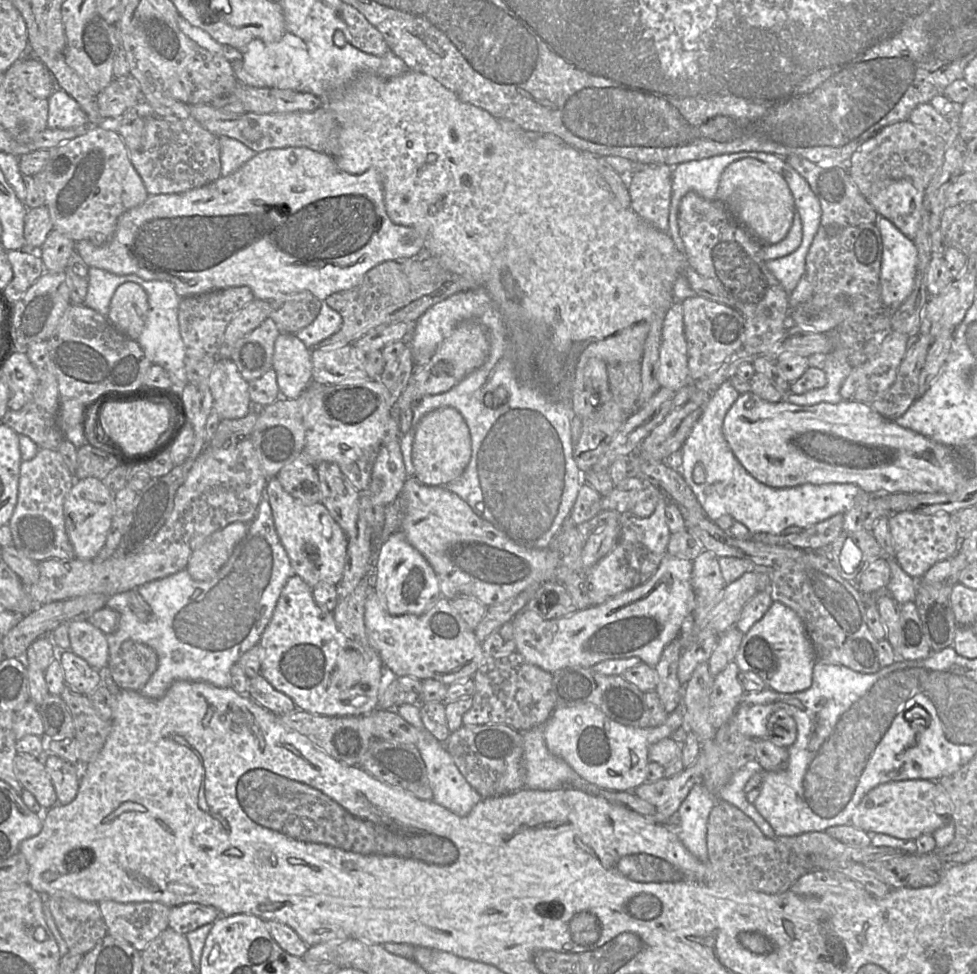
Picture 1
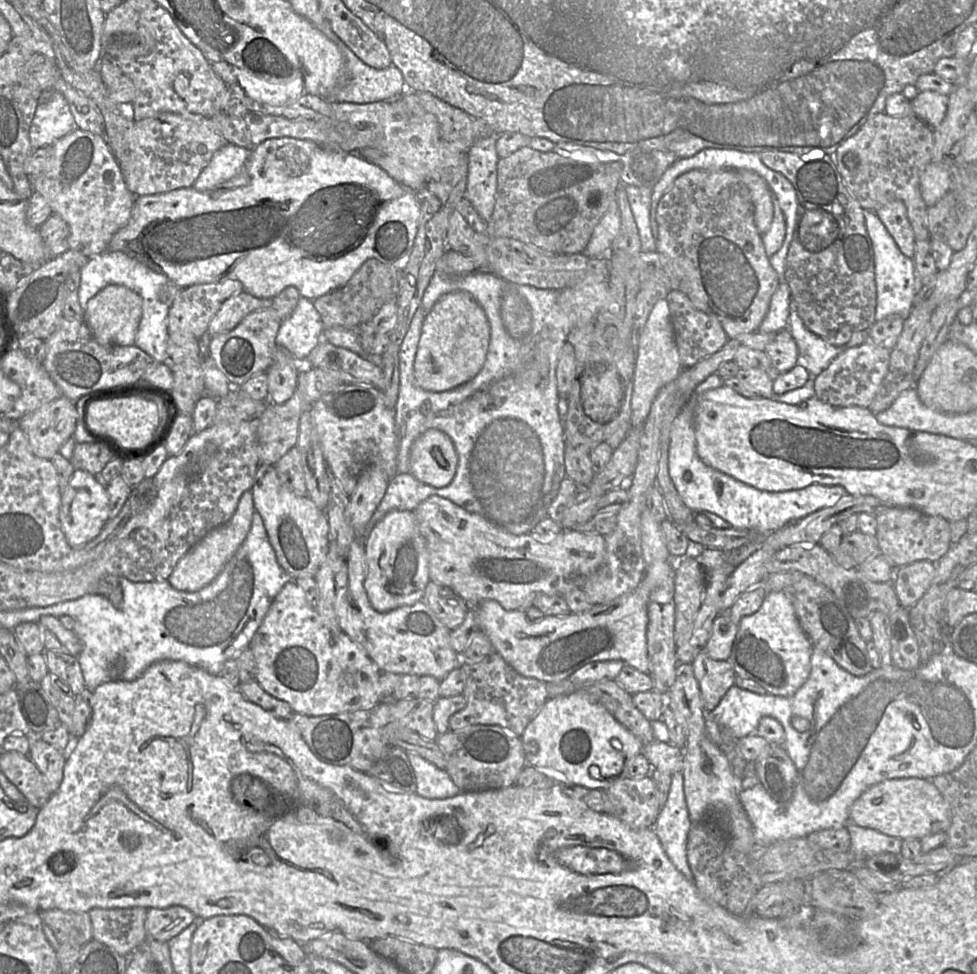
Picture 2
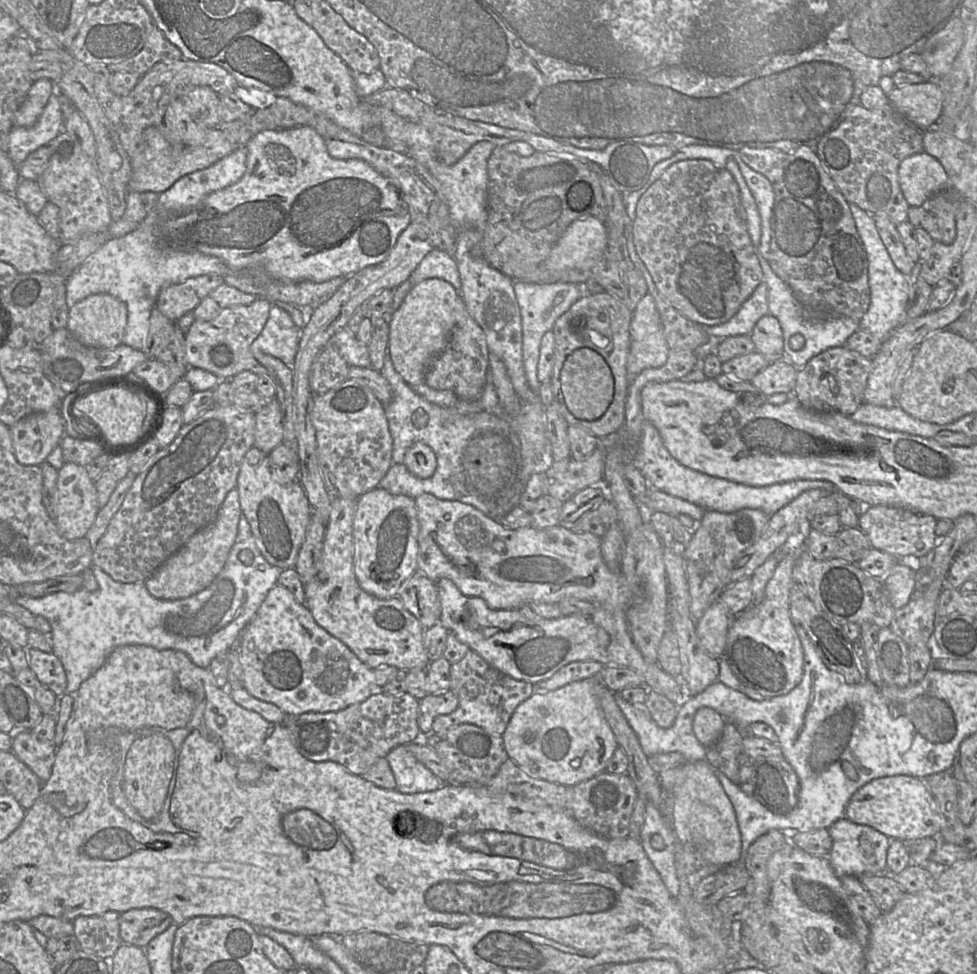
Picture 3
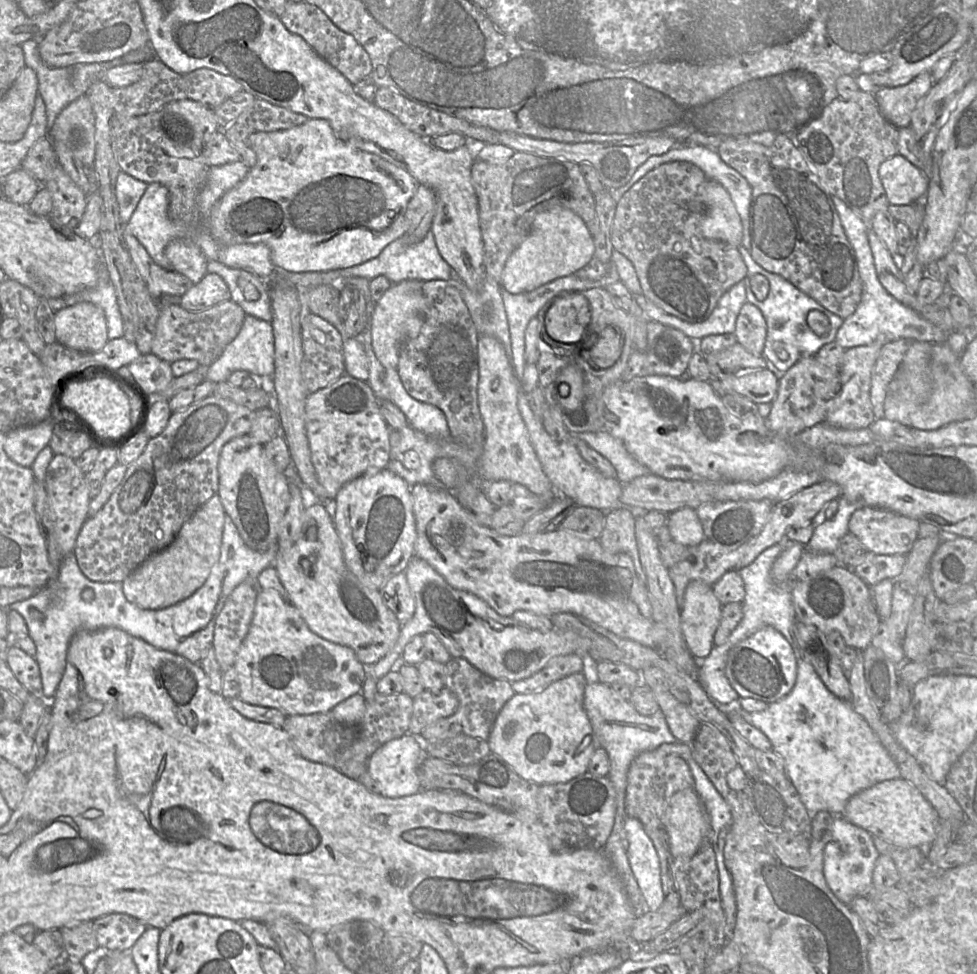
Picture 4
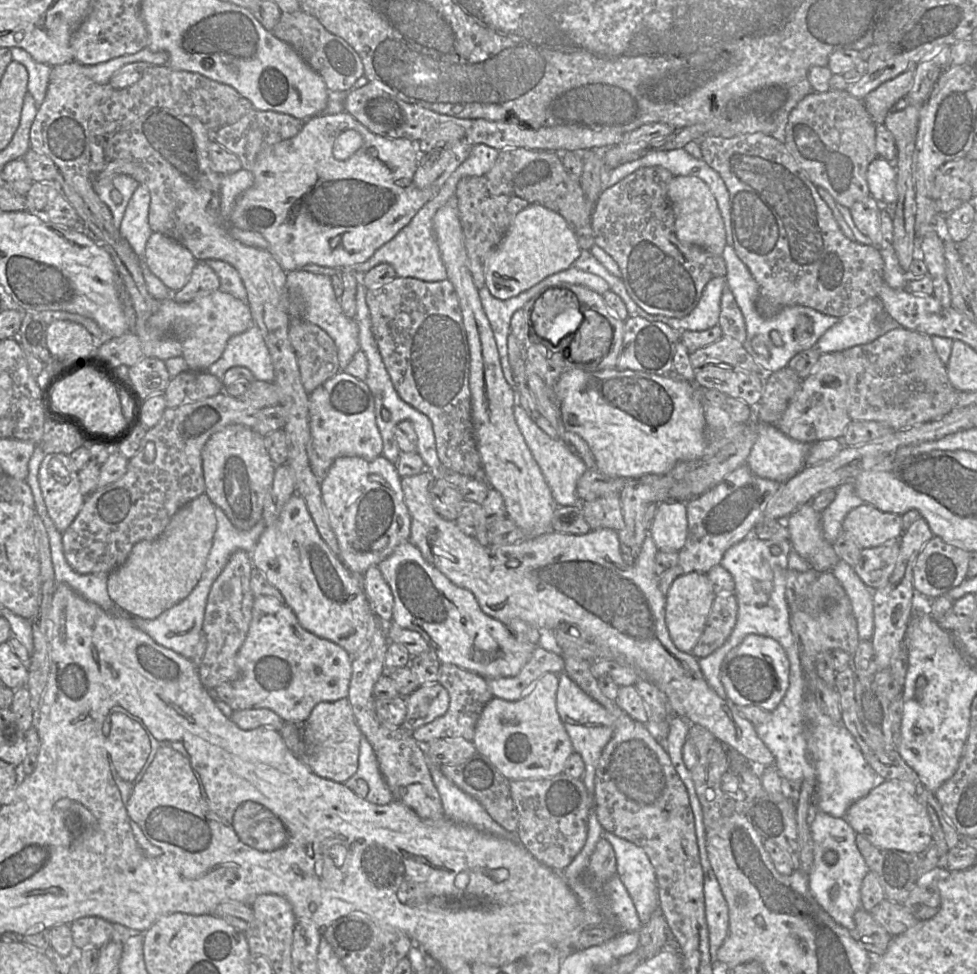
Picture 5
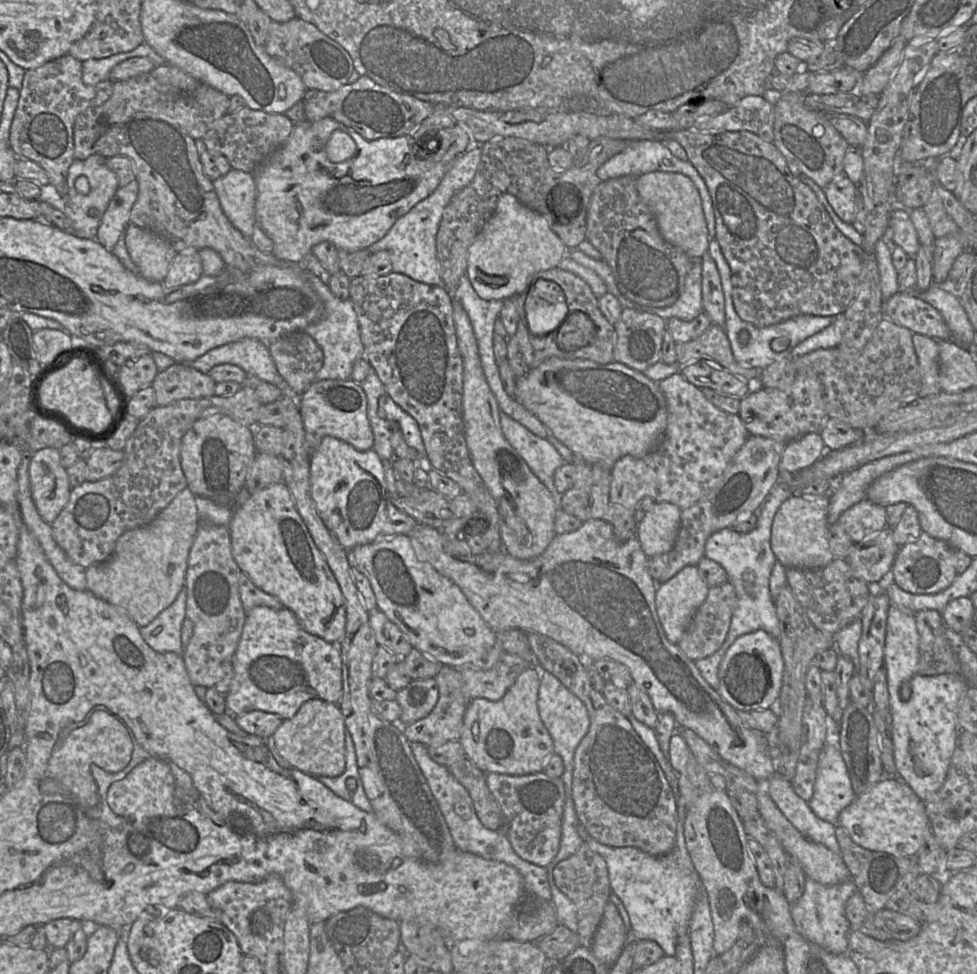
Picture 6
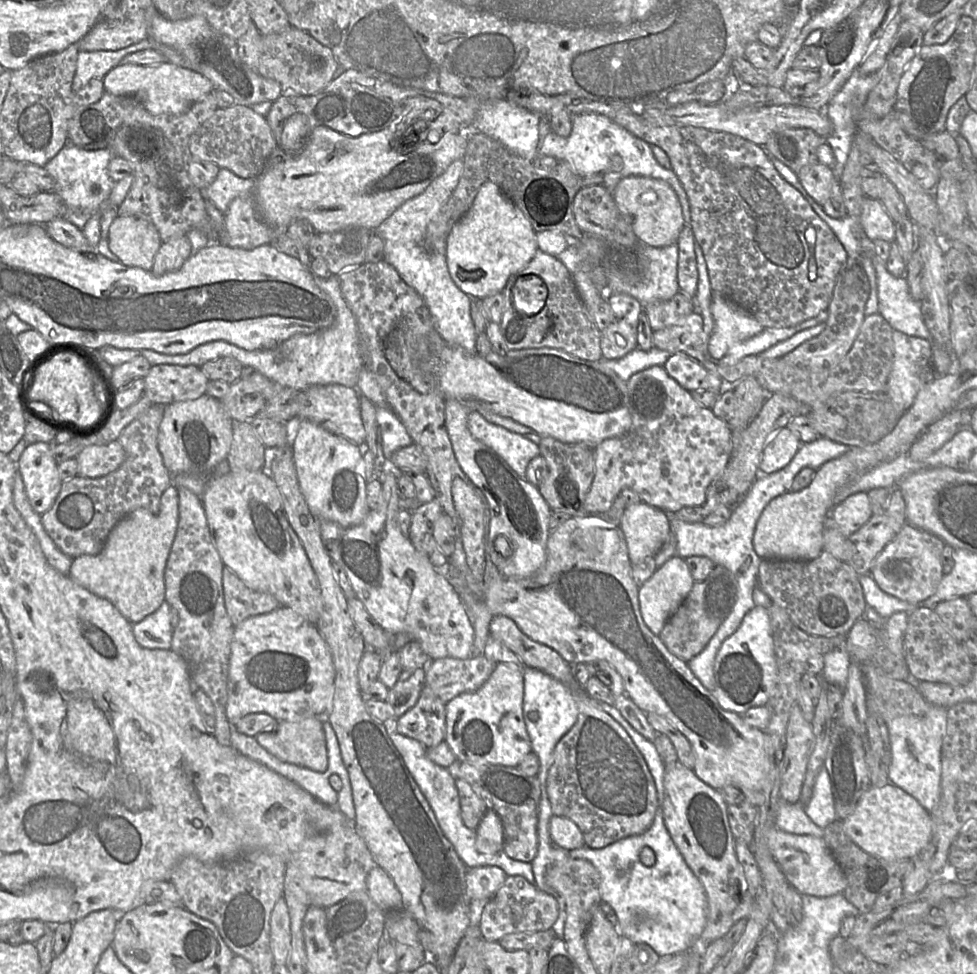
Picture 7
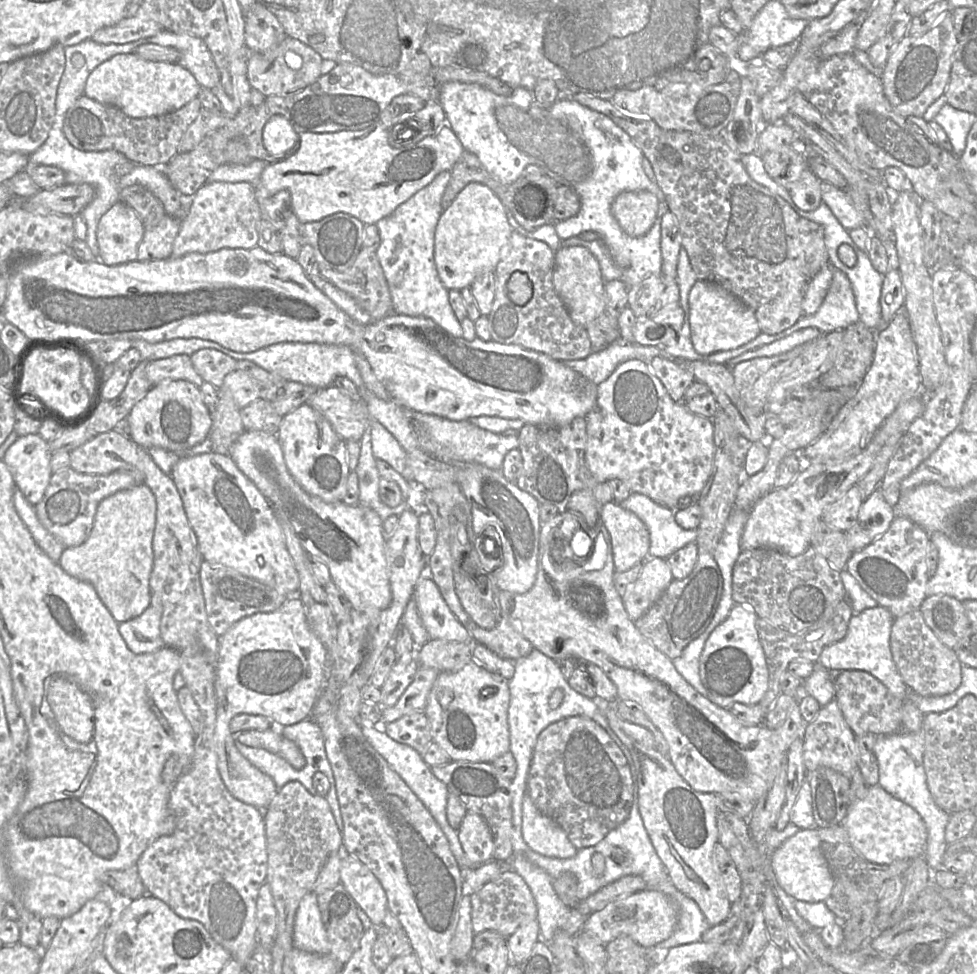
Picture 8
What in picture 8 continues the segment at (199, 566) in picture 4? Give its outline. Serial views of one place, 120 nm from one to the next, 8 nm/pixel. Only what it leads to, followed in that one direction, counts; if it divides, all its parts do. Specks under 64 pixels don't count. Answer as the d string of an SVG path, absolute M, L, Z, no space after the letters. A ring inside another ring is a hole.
M141 484L117 491L98 505L88 538L81 545L66 547L58 562L67 574L89 583L95 589L118 623L141 615L151 605L150 575L154 561L152 541L156 511L156 499L148 486Z

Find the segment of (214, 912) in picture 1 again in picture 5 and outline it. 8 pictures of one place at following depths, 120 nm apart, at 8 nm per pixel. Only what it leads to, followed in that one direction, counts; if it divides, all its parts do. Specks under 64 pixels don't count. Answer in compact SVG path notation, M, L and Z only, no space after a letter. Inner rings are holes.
M97 916L79 918L71 922L69 926L74 949L98 949L113 940L123 944L128 938L138 933L138 931Z

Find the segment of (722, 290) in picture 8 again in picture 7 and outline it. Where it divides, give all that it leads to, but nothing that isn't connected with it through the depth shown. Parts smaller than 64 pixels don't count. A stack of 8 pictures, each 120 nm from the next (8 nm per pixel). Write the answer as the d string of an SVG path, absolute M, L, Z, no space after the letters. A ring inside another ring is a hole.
M715 293L711 302L714 327L708 351L713 359L721 358L733 345L762 332L765 328L746 309L722 293Z

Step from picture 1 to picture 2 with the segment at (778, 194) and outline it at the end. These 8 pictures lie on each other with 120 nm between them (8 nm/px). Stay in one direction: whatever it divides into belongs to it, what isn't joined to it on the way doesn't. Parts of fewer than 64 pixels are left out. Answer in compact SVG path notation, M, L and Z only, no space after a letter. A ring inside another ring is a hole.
M738 170L740 178L750 190L753 204L754 222L759 234L766 233L774 217L774 201L765 180L750 170Z

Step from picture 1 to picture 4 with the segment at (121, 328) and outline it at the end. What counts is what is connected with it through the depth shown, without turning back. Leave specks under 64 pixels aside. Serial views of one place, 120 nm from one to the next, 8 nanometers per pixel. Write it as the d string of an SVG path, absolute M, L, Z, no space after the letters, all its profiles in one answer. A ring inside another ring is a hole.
M80 302L55 313L56 342L75 351L96 353L109 341L101 308Z

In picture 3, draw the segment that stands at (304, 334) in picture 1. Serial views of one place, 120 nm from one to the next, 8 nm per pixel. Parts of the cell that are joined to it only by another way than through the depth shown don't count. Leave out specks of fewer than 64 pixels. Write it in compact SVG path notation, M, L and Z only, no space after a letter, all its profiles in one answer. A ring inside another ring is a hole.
M272 304L269 318L251 344L251 352L265 353L292 366L299 348L301 328L297 327L290 314L277 304Z

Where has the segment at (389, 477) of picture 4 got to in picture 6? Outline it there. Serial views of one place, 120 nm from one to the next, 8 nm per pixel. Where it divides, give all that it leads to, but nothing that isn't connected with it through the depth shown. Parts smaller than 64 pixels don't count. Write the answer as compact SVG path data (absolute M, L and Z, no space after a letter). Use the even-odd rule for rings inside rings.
M324 437L310 456L310 485L319 516L347 551L381 537L409 535L418 524L391 503L385 461L373 450L360 451L337 438Z

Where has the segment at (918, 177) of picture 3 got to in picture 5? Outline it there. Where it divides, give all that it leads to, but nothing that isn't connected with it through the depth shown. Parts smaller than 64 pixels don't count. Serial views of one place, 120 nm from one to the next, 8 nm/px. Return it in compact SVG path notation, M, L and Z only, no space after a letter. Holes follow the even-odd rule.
M878 157L867 170L867 182L871 196L880 204L894 205L897 200L896 169L887 160Z

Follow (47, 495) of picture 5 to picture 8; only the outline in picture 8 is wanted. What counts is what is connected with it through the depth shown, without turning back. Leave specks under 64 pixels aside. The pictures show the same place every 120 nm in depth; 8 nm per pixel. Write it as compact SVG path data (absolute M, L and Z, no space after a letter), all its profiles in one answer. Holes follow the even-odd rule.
M29 434L19 436L2 459L11 471L16 487L33 506L42 499L53 474L50 466L51 456L49 442L38 434Z

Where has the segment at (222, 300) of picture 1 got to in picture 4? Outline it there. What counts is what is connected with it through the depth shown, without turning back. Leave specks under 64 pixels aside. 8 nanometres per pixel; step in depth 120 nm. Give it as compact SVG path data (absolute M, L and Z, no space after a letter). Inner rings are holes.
M122 226L122 238L150 295L156 300L164 295L181 297L185 294L193 283L179 273L158 266L138 240L124 232L124 227Z

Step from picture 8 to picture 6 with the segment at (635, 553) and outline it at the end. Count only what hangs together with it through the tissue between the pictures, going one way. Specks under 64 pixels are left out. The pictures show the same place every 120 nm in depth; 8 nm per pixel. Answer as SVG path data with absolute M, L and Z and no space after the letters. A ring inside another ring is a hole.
M655 503L638 522L635 537L648 558L667 554L674 546L681 510L674 504Z

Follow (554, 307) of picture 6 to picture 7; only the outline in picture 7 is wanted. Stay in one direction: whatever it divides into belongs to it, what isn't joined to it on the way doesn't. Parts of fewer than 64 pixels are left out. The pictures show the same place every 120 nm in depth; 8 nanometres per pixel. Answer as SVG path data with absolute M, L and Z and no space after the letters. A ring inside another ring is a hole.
M536 275L518 277L511 292L514 305L527 316L538 314L545 306L548 296L545 282Z

